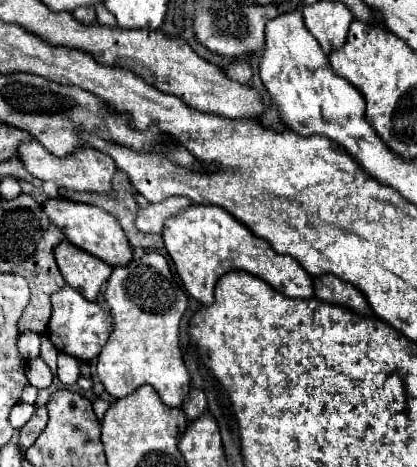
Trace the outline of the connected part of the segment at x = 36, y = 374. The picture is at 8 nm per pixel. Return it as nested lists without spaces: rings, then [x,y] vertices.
[[[36,357],[36,359],[28,361],[26,375],[28,375],[30,385],[34,385],[34,387],[38,387],[38,389],[50,387],[50,383],[52,383],[52,373],[50,373],[48,365],[46,365],[40,357]]]

